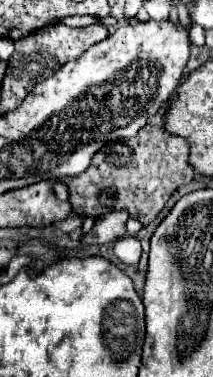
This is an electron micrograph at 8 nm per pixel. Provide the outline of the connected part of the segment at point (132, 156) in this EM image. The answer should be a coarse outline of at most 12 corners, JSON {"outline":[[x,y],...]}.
{"outline":[[146,125],[64,177],[82,217],[148,225],[194,179],[184,137]]}

